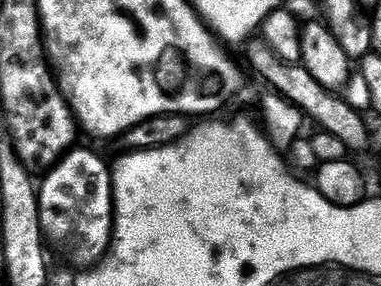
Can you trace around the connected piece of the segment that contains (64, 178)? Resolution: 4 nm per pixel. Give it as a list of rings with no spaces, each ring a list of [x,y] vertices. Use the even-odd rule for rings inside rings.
[[[71,149],[45,175],[37,187],[39,219],[45,241],[55,246],[78,268],[89,268],[102,261],[110,249],[114,232],[114,183],[112,170],[98,154]]]

